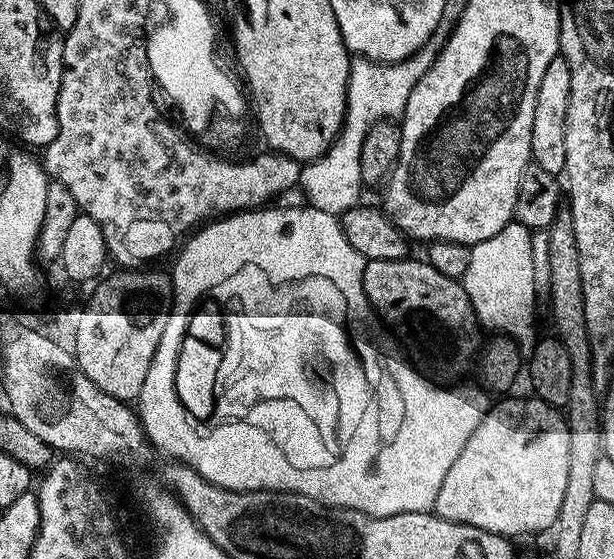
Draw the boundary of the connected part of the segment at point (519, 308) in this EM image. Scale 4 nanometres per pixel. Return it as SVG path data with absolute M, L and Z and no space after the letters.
M516 220L501 227L493 239L485 239L481 243L470 246L471 258L465 275L461 278L463 289L473 303L475 317L484 330L495 329L496 334L506 335L512 339L523 337L522 344L527 347L534 346L537 340L535 333L535 257L531 254L532 230Z

